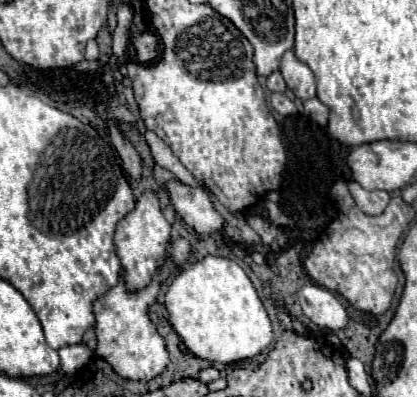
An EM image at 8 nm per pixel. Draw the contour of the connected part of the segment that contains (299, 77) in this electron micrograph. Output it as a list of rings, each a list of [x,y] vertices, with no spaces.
[[[293,50],[285,52],[281,58],[281,74],[287,82],[287,88],[293,90],[293,94],[301,100],[315,98],[315,76],[311,68],[303,62],[299,62],[293,54]]]

